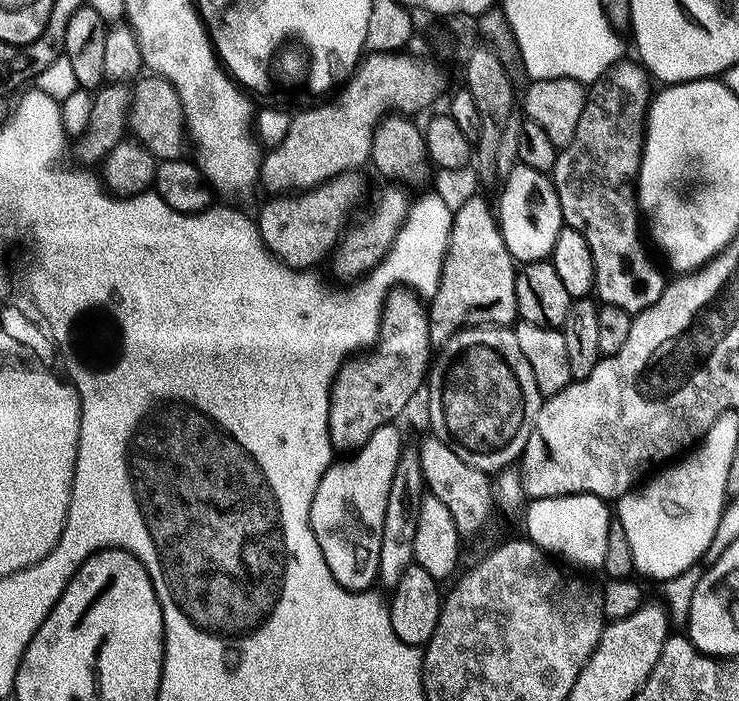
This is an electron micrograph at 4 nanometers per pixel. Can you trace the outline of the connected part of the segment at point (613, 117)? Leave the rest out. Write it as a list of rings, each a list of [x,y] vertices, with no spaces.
[[[620,60],[606,70],[604,76],[590,84],[587,89],[588,97],[582,106],[582,118],[578,118],[578,130],[574,130],[572,141],[557,151],[550,179],[556,187],[565,225],[578,230],[578,234],[586,238],[586,246],[590,246],[590,258],[594,258],[594,292],[599,303],[618,306],[635,314],[658,302],[658,298],[664,293],[666,279],[660,273],[659,266],[648,257],[649,245],[640,241],[642,220],[638,215],[634,191],[636,173],[640,170],[640,155],[644,149],[648,105],[654,95],[653,81],[639,63],[631,64],[628,60]]]

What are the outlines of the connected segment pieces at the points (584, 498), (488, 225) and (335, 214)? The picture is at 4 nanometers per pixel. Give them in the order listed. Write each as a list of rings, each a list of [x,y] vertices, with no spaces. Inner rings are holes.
[[[574,495],[555,496],[554,498],[544,498],[532,500],[527,505],[526,512],[526,536],[544,552],[553,557],[562,556],[564,559],[584,568],[603,569],[606,558],[606,541],[609,533],[609,522],[612,514],[609,505],[596,495]]]
[[[477,194],[467,199],[463,203],[462,208],[452,213],[452,229],[450,230],[450,238],[448,239],[448,249],[444,255],[444,265],[442,266],[442,274],[438,282],[438,290],[431,296],[430,303],[427,305],[428,310],[428,329],[430,330],[430,342],[433,346],[444,346],[451,341],[452,336],[459,332],[462,328],[475,328],[477,324],[498,324],[501,326],[512,326],[517,323],[518,313],[516,308],[515,284],[518,271],[517,261],[513,260],[510,250],[506,250],[506,242],[500,233],[500,222],[497,213],[482,198],[483,195]]]
[[[353,170],[338,174],[333,180],[319,184],[316,188],[301,191],[299,194],[278,194],[270,198],[260,208],[260,216],[255,217],[256,229],[262,234],[262,242],[272,254],[286,266],[301,270],[312,270],[320,259],[327,257],[335,248],[346,225],[349,223],[352,211],[364,200],[364,180],[359,171]]]

